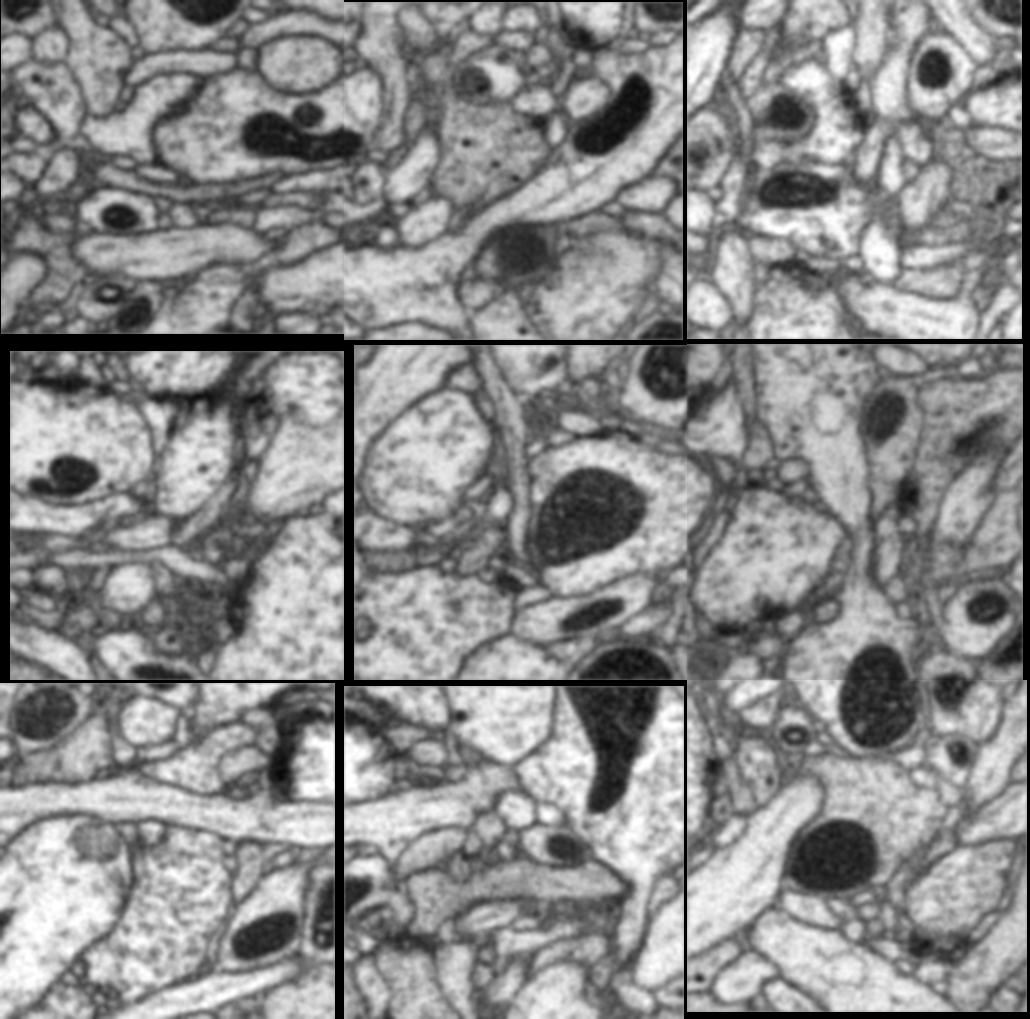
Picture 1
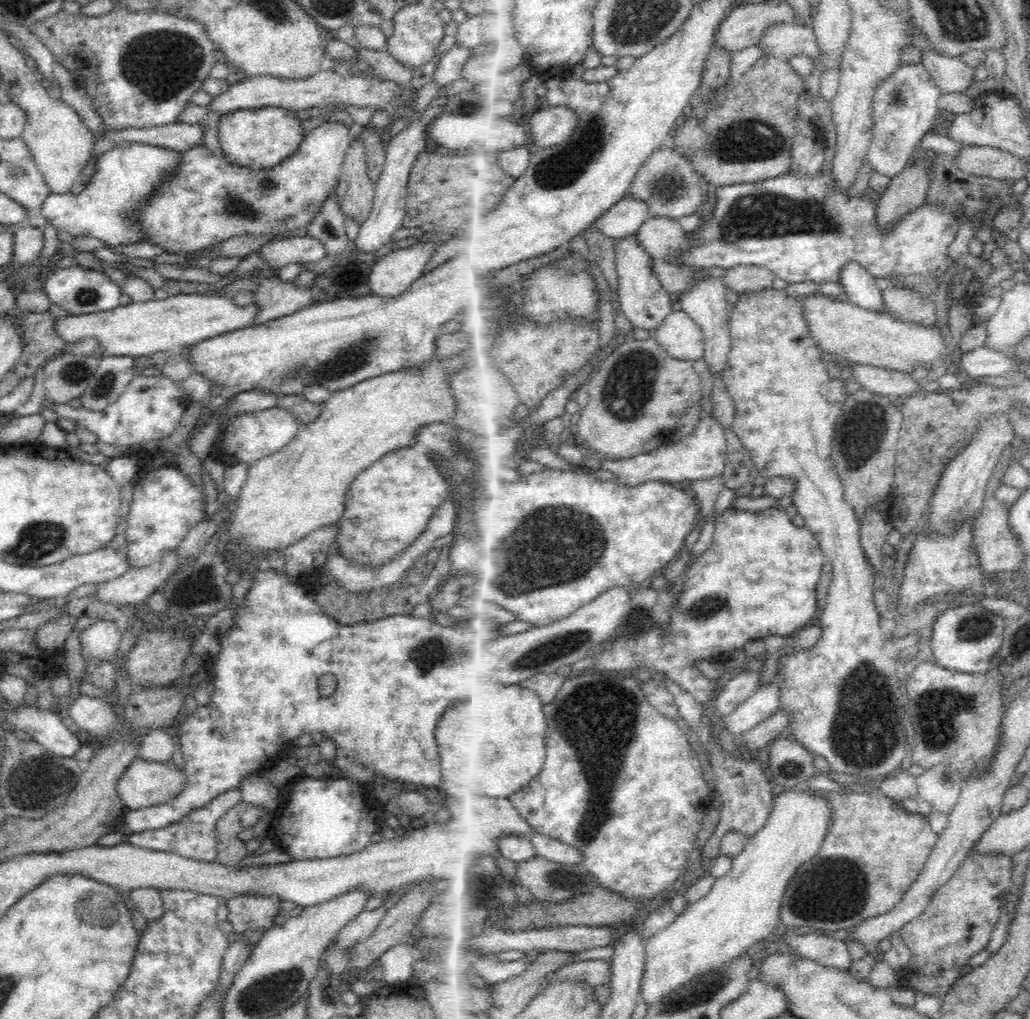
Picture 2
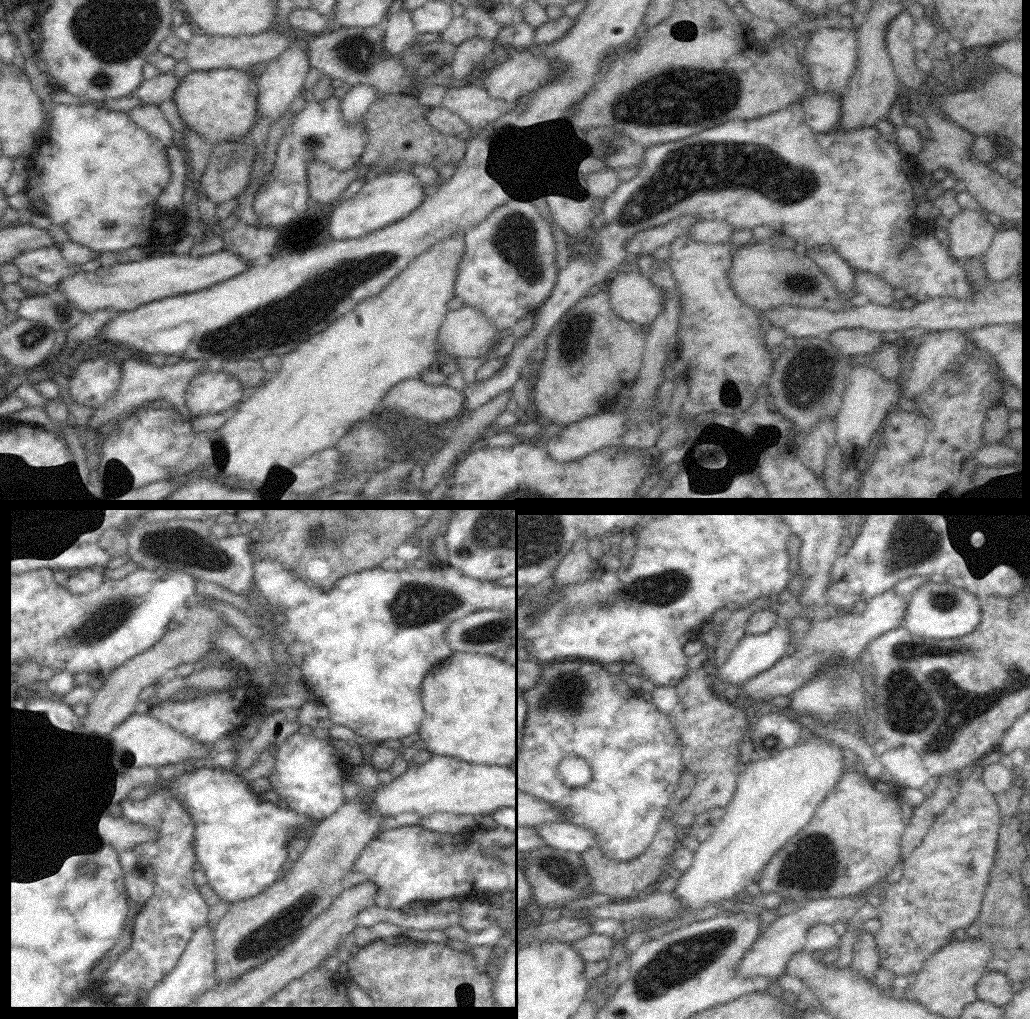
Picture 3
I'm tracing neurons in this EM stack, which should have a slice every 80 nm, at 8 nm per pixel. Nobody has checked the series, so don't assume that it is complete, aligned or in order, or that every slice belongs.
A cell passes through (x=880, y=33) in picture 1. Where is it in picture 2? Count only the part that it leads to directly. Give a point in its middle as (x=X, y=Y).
(x=833, y=23)

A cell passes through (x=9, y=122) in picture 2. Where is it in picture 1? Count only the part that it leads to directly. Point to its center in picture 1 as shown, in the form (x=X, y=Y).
(x=52, y=44)

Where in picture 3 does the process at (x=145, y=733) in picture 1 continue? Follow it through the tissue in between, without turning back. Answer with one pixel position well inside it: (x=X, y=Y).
(x=141, y=741)

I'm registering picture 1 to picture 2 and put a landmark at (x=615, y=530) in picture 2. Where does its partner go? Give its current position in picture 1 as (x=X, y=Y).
(x=652, y=501)

